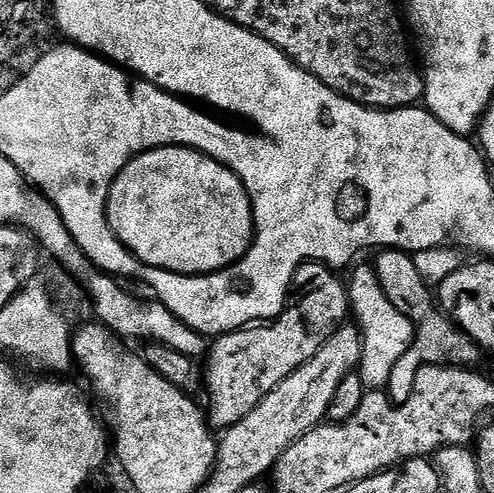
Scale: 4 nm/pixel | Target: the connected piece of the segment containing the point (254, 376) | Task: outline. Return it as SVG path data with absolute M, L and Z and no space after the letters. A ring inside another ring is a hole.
M302 264L293 275L291 299L280 316L256 326L241 328L238 332L226 332L224 336L218 336L212 341L204 361L206 364L203 364L203 384L207 392L209 388L207 419L214 429L224 430L247 418L247 414L251 414L251 410L259 406L261 399L271 394L271 390L275 390L275 386L279 386L283 378L287 378L295 370L299 370L299 366L306 364L323 346L323 342L327 342L327 338L331 338L338 327L346 323L351 312L349 290L346 281L337 276L340 275L328 264Z

